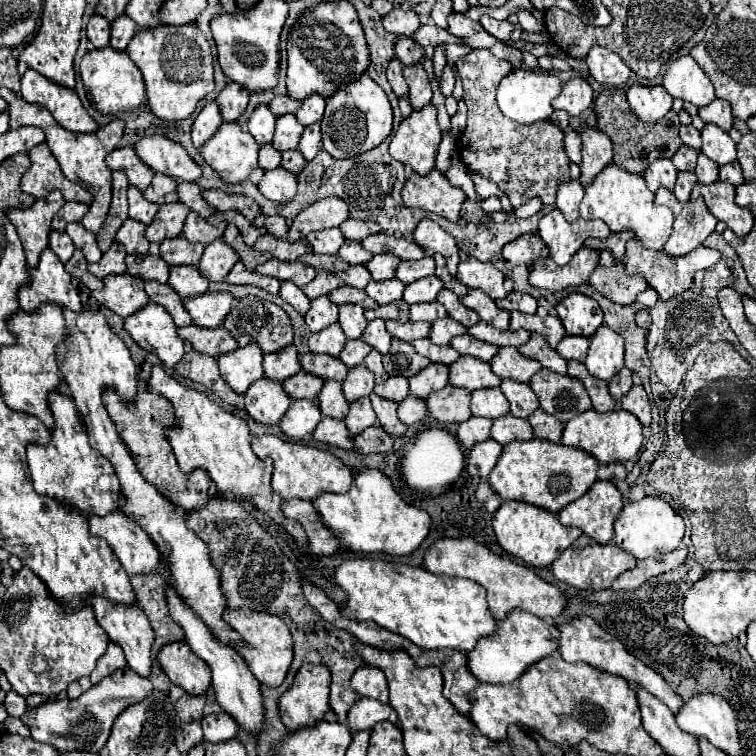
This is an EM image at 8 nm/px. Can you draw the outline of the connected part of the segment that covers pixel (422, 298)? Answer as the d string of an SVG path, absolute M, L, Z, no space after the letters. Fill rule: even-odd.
M435 275L431 277L423 277L423 279L417 279L415 283L409 283L405 287L405 293L403 293L403 299L413 305L413 303L429 303L429 301L435 301L437 293L443 289L443 281Z

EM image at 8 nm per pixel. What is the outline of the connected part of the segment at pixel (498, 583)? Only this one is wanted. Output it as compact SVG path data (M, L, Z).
M443 537L435 541L423 557L423 569L435 575L467 577L467 579L475 579L477 583L481 583L487 589L489 611L497 621L503 619L507 611L511 609L523 609L543 621L553 621L565 607L565 597L555 585L539 579L531 569L517 565L511 559L493 555L493 551L489 551L485 545L477 543L471 537L463 537L463 539Z

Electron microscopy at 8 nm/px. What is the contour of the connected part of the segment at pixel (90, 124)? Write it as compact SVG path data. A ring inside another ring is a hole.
M27 69L21 77L21 95L29 103L39 103L51 111L55 121L73 133L93 133L97 123L89 117L75 89L57 85L41 73Z

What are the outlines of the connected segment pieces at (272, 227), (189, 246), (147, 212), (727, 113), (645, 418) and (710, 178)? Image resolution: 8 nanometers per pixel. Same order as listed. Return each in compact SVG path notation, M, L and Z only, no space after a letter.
M267 215L263 227L265 227L271 235L275 235L275 237L285 237L287 231L289 231L287 219L281 217L281 215Z
M183 235L165 239L161 243L161 257L169 265L197 265L201 255L203 255L203 245L191 243Z
M129 185L129 217L149 225L157 211L159 211L159 205L147 201L135 185Z
M713 99L713 103L699 107L699 117L705 123L715 123L721 129L729 131L733 125L733 115L731 115L731 105L725 99Z
M633 385L629 389L629 393L623 395L621 407L627 409L629 413L637 415L641 425L649 425L651 423L651 407L649 407L649 399L647 399L647 393L645 393L643 385Z
M699 153L695 173L697 173L699 183L713 183L713 181L717 181L717 175L719 175L719 165L717 165L715 161L707 159L703 153Z

